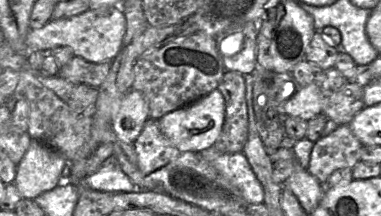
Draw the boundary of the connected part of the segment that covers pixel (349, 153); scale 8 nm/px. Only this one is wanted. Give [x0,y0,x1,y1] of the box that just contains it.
[307,124,363,185]

